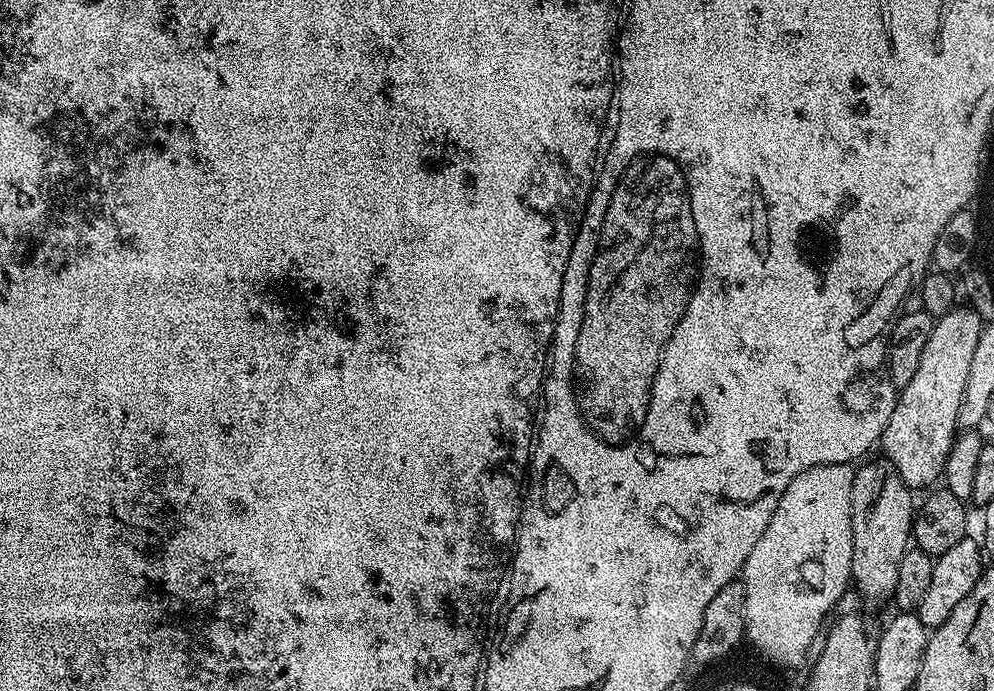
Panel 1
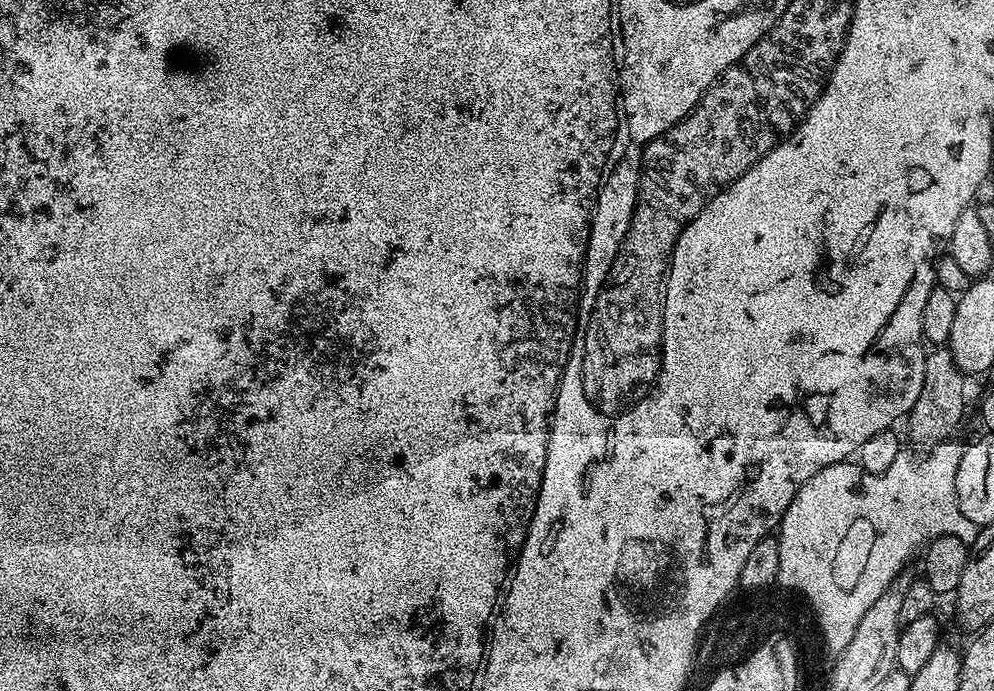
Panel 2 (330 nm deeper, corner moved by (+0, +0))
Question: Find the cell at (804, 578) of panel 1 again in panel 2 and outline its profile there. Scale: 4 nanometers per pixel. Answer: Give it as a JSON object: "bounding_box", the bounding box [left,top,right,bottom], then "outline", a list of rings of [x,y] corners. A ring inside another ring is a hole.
{"bounding_box":[778,439,978,652],"outline":[[[955,439],[946,440],[942,444],[937,444],[935,448],[927,449],[923,454],[920,454],[924,456],[915,456],[908,450],[901,450],[891,466],[886,466],[886,470],[877,473],[867,472],[856,462],[831,464],[818,470],[818,474],[814,474],[814,478],[807,480],[798,490],[798,494],[794,494],[786,514],[780,520],[778,529],[778,537],[782,540],[782,543],[778,545],[781,577],[790,586],[802,588],[807,595],[811,596],[815,607],[819,609],[820,620],[825,620],[828,632],[827,643],[839,652],[844,652],[846,646],[850,646],[850,638],[854,638],[854,630],[858,630],[858,622],[862,622],[862,614],[866,614],[866,610],[870,610],[870,606],[874,606],[874,602],[878,602],[878,598],[882,598],[882,594],[894,583],[896,577],[909,567],[908,563],[911,562],[912,555],[916,551],[917,555],[929,540],[936,540],[940,536],[953,536],[961,540],[963,544],[971,545],[976,539],[978,526],[974,522],[970,522],[970,518],[966,518],[966,514],[962,514],[956,501],[956,471],[958,470],[958,462],[964,453],[963,447],[959,443],[956,445],[956,443]]]}

